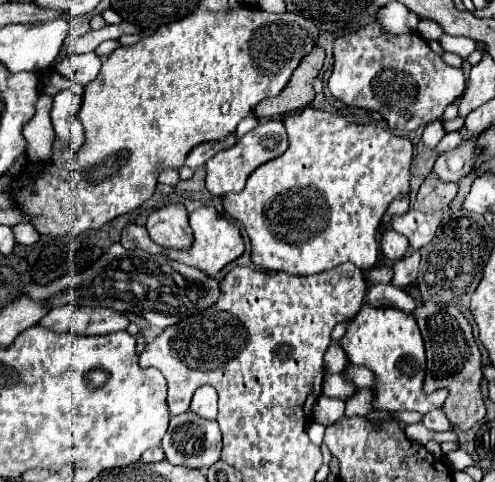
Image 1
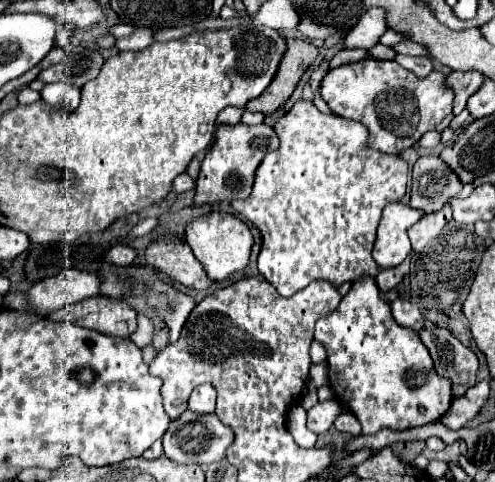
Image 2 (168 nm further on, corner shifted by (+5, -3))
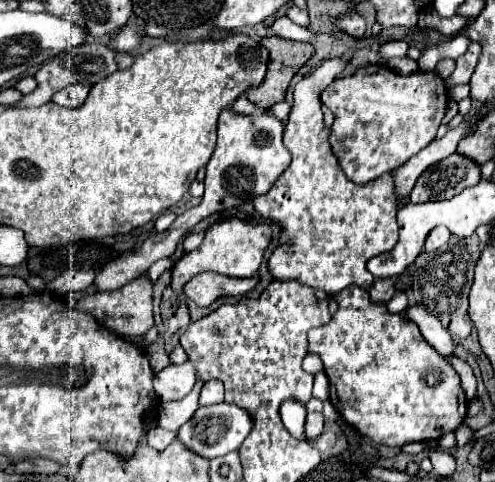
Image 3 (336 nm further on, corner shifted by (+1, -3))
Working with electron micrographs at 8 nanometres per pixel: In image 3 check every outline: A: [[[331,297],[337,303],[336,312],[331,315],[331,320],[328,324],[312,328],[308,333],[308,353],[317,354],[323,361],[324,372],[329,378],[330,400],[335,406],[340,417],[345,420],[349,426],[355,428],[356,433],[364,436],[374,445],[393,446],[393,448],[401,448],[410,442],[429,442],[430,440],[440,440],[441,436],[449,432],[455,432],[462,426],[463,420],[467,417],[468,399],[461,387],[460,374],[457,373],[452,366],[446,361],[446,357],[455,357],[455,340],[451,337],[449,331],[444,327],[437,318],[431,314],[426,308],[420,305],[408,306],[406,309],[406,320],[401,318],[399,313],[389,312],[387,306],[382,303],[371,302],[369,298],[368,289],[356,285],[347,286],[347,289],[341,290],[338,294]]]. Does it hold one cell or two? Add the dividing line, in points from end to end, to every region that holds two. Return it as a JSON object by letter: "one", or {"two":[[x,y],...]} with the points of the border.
{"A":{"two":[[407,319],[418,328],[422,337],[439,354],[445,357]]}}

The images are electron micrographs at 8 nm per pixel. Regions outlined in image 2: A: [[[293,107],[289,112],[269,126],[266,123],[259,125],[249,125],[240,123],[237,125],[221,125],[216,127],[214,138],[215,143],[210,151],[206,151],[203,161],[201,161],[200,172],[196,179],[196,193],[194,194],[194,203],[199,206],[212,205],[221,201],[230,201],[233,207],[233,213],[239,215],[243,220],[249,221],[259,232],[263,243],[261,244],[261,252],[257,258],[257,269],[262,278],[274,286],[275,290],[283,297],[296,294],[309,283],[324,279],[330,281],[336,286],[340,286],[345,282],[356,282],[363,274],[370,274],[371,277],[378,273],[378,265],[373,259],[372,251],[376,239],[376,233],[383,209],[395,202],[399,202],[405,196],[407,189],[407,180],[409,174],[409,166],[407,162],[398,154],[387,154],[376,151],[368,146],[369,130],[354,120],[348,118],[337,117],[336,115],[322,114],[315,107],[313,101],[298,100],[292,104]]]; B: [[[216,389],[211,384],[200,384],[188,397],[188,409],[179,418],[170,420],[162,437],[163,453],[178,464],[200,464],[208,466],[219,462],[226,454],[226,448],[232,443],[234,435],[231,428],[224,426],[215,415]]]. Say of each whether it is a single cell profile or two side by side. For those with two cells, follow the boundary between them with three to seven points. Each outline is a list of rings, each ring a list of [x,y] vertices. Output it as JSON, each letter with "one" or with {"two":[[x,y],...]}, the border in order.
{"A":{"two":[[272,126],[279,145],[256,167],[250,193],[246,197],[230,201]]},"B":{"two":[[188,409],[196,413],[213,413]]}}

